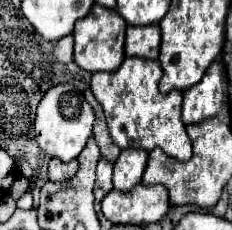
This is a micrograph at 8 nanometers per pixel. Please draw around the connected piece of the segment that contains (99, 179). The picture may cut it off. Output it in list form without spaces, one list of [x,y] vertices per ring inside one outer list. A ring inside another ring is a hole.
[[[100,158],[96,168],[96,184],[94,184],[94,196],[100,202],[108,192],[112,190],[112,162],[106,158]]]

